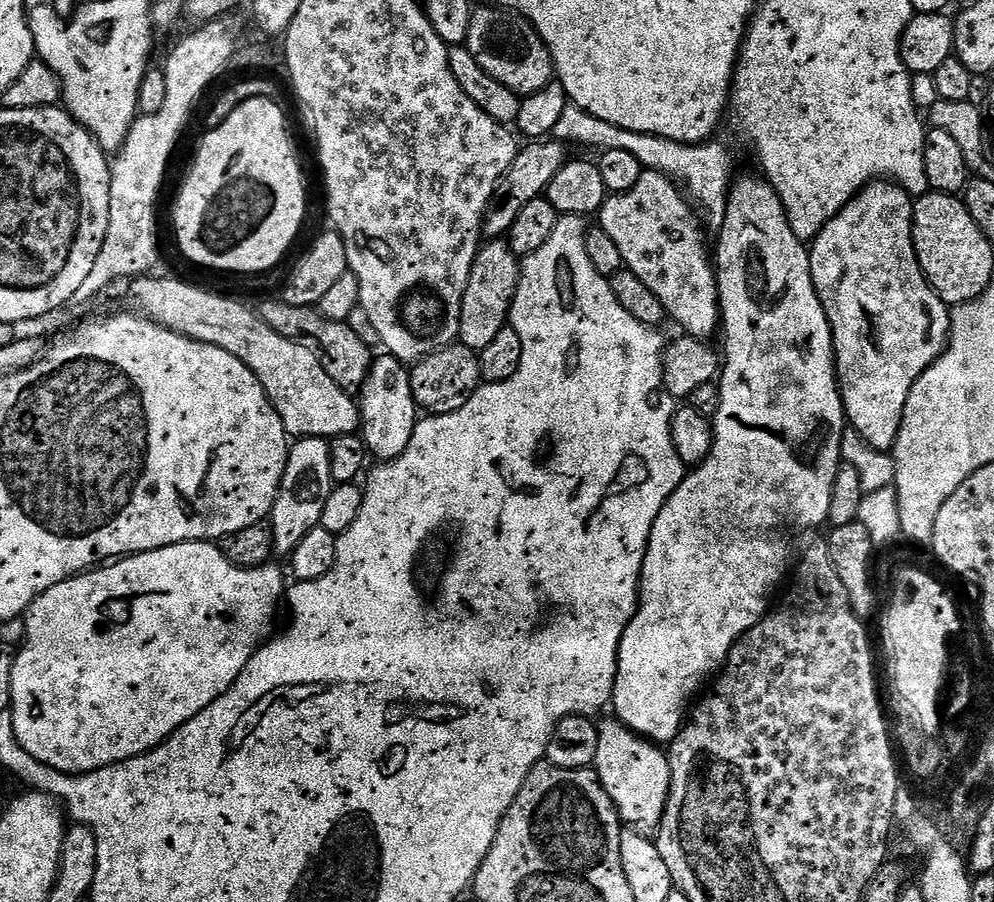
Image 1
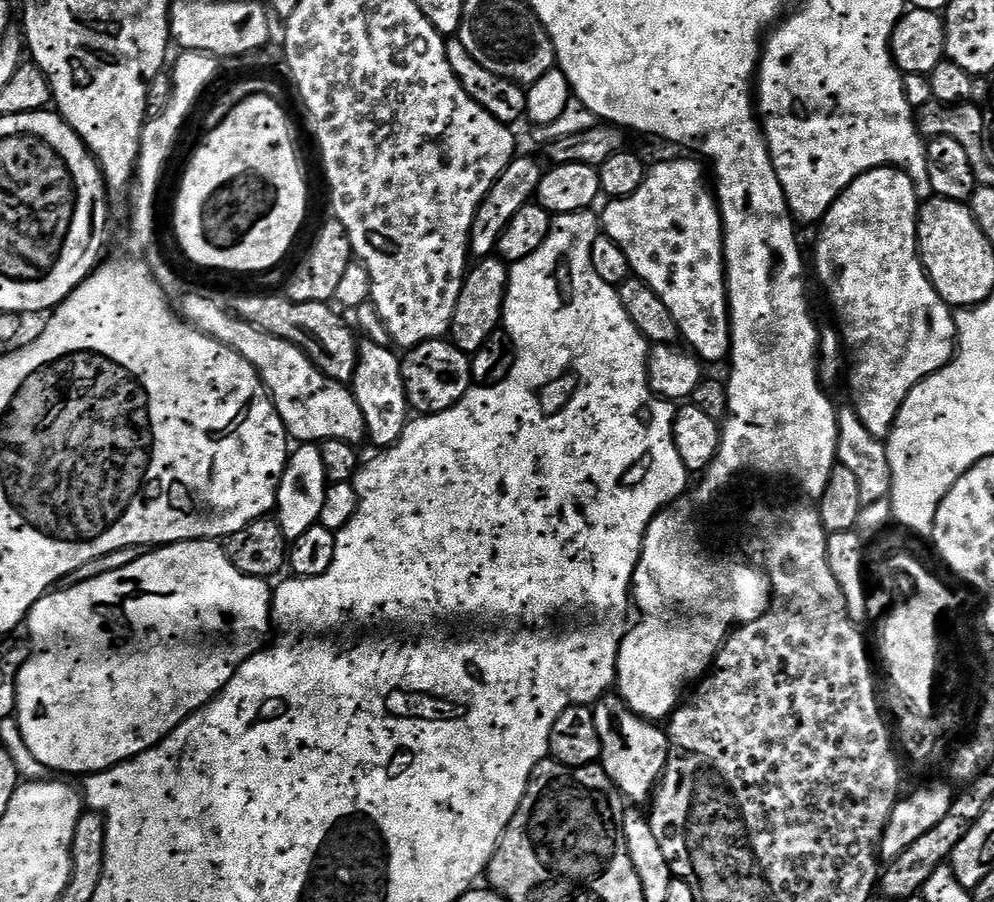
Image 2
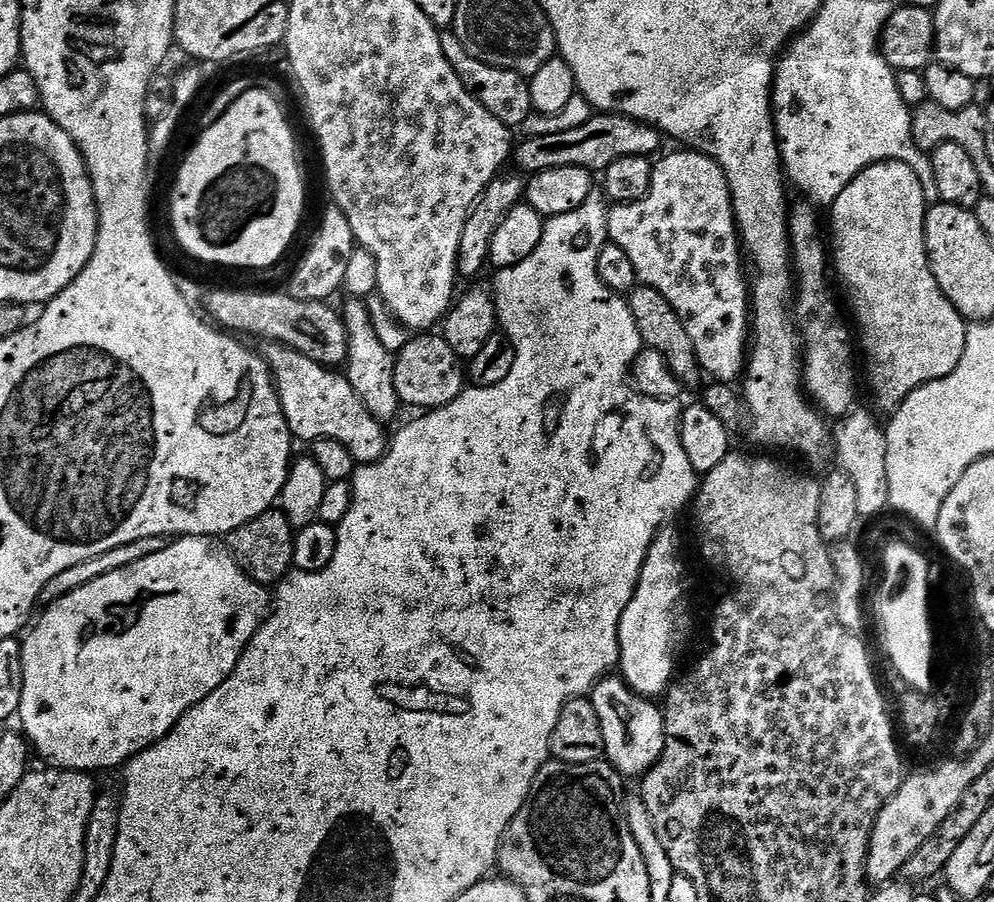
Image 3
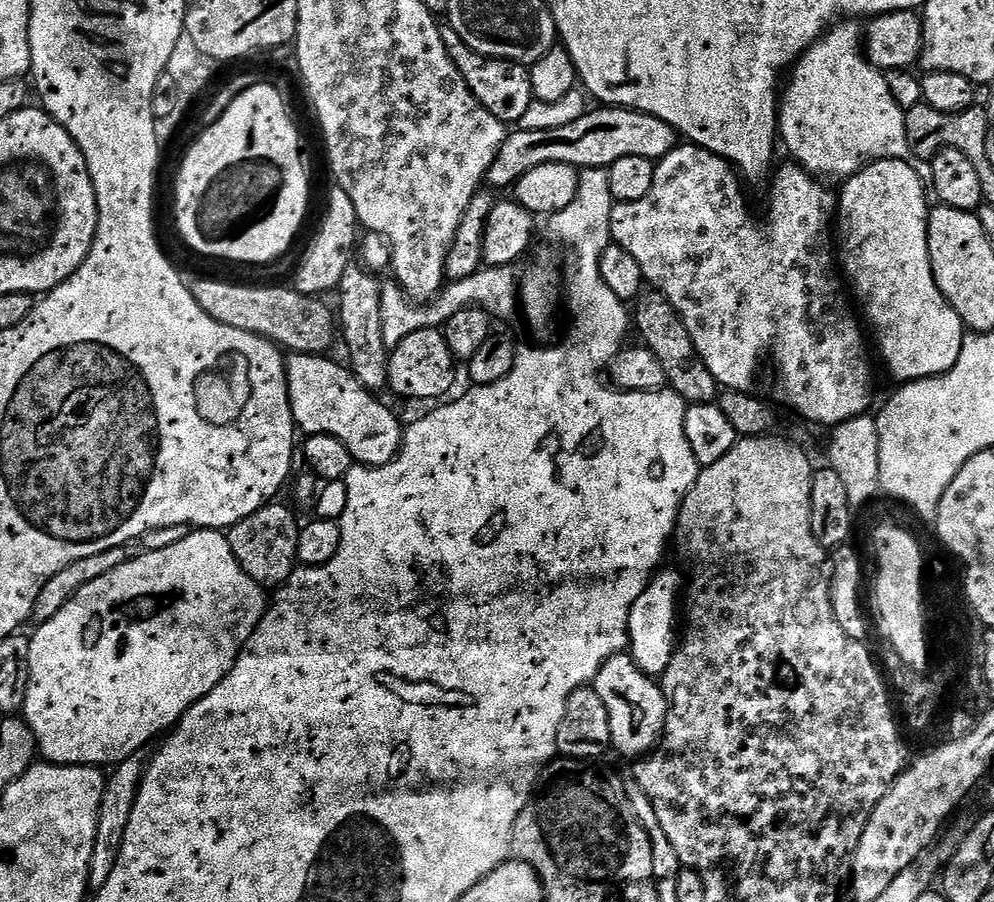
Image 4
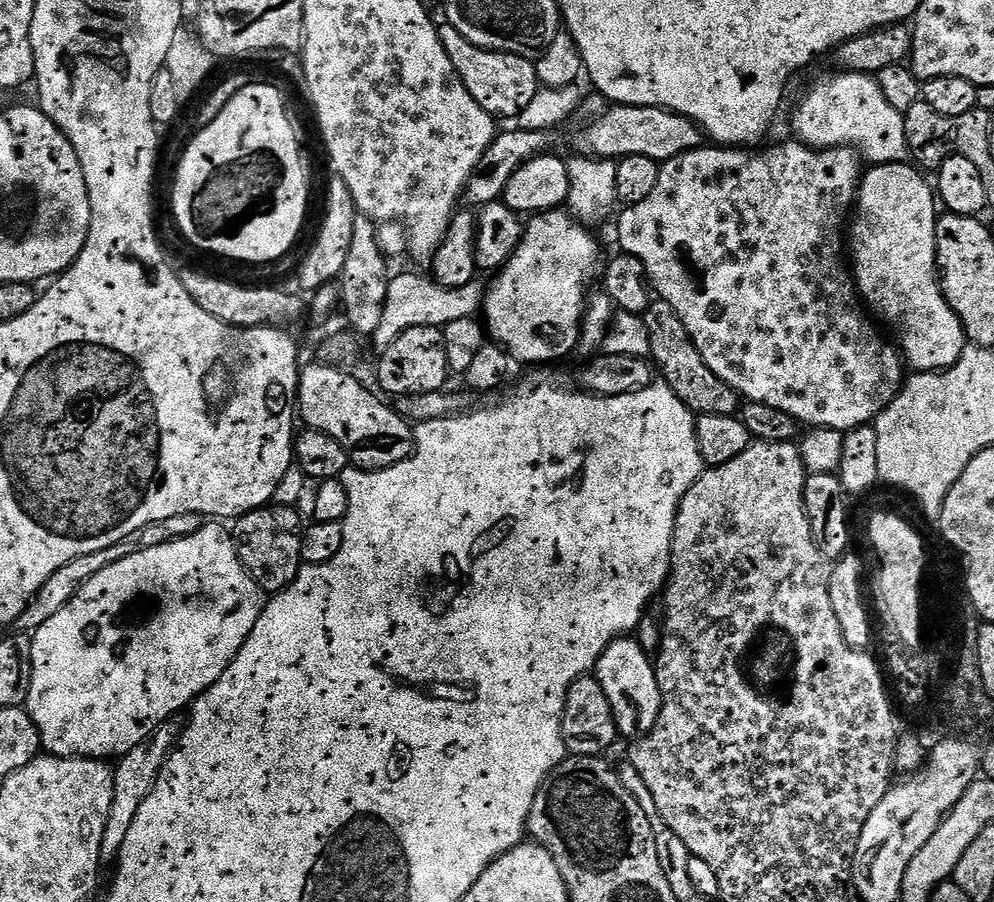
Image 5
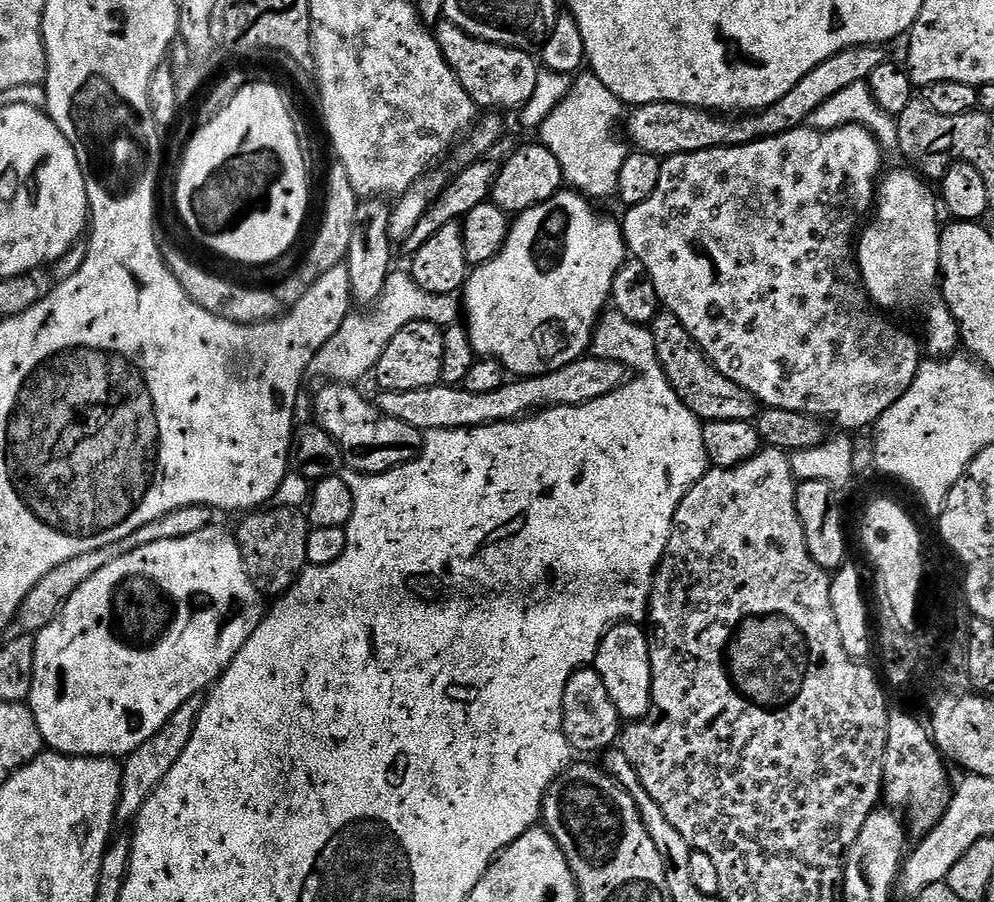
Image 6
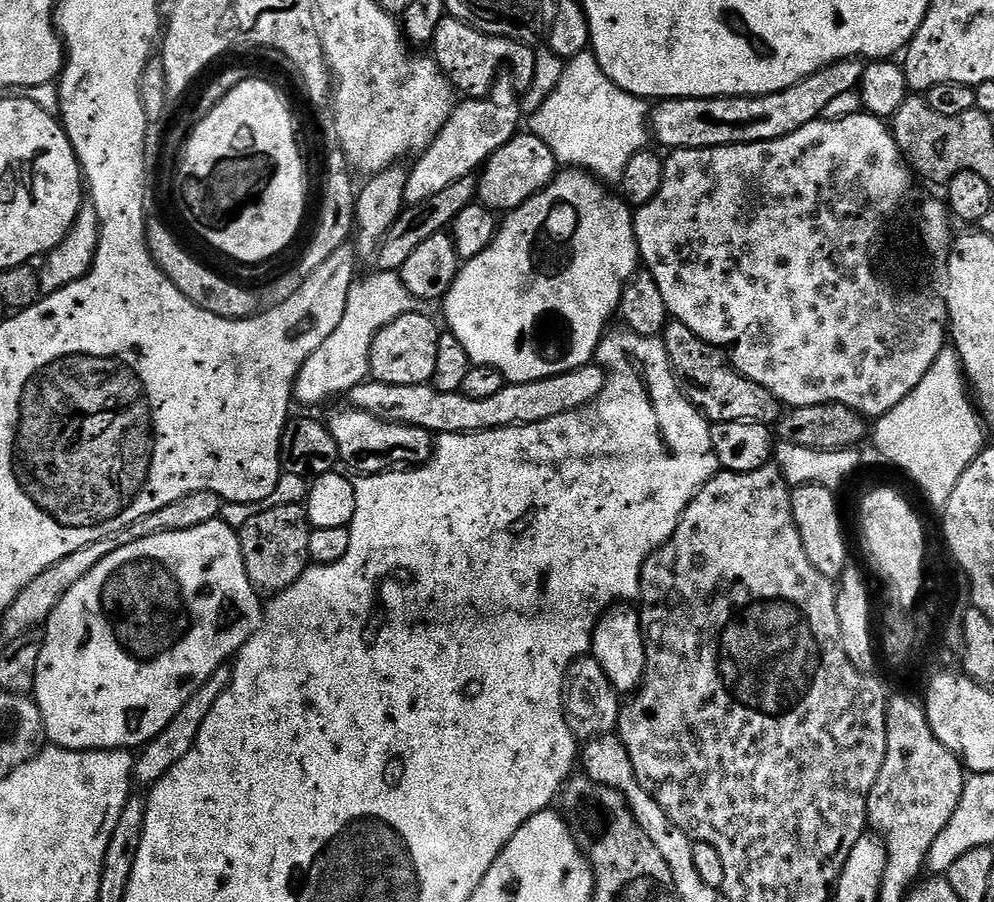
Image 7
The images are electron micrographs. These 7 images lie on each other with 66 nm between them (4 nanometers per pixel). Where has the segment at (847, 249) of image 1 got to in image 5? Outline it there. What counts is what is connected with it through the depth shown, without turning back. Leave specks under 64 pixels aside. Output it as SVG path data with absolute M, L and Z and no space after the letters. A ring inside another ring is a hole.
M908 162L869 167L863 173L850 220L850 268L857 289L863 303L900 335L898 347L904 363L916 374L953 368L966 347L962 322L940 289L936 266L938 197L923 175Z

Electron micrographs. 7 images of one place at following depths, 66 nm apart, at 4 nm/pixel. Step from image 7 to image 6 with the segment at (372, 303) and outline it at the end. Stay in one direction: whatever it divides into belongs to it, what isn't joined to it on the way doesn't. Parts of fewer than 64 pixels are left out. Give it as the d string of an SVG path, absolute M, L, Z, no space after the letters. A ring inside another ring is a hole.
M393 270L386 278L382 294L370 310L353 311L342 322L342 326L338 326L338 334L334 334L334 338L330 338L330 342L318 350L310 365L311 375L321 376L324 382L349 383L348 372L371 373L375 369L382 350L386 350L390 338L394 338L402 326L410 322L434 322L447 326L453 323L455 316L452 315L459 313L461 308L461 301L456 296L429 294L427 290L422 290L422 286L418 286L418 282L414 282L407 271Z

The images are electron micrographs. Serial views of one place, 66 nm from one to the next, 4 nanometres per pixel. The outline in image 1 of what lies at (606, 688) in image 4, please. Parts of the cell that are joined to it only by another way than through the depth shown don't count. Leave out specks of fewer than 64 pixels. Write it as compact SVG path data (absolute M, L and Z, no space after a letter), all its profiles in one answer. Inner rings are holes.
M615 718L601 719L598 727L598 754L594 765L596 777L602 782L606 794L610 794L621 825L643 836L655 837L666 810L672 777L665 749L636 736Z

